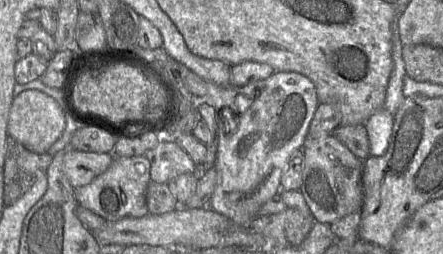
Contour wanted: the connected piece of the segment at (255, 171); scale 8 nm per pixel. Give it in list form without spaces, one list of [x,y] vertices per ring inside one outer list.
[[[178,63],[178,69],[187,88],[197,100],[208,103],[218,112],[215,162],[217,181],[209,207],[233,224],[250,229],[252,221],[259,216],[261,207],[281,190],[280,180],[287,162],[295,151],[301,150],[308,136],[319,104],[316,88],[311,80],[295,72],[275,71],[266,79],[236,87],[220,86],[207,81],[181,63]]]

